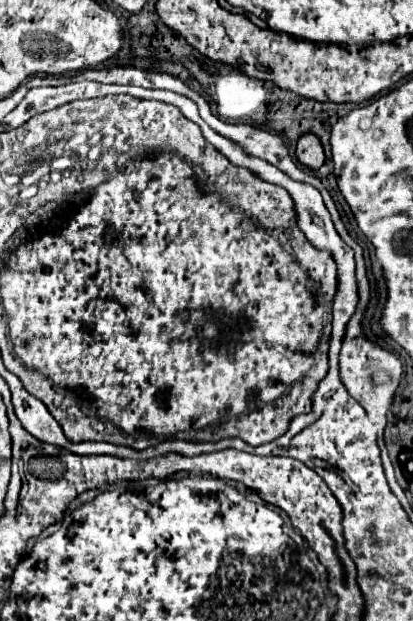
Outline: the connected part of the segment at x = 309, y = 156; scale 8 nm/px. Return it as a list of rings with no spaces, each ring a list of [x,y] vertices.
[[[304,133],[298,139],[296,155],[298,155],[300,163],[310,167],[310,169],[320,169],[324,165],[324,159],[326,159],[324,151],[322,151],[322,143],[314,133]]]

